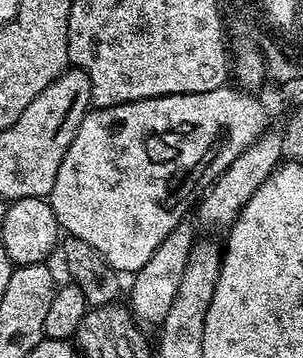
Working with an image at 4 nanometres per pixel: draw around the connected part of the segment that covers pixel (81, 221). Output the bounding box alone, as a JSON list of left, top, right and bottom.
[49,86,269,274]

